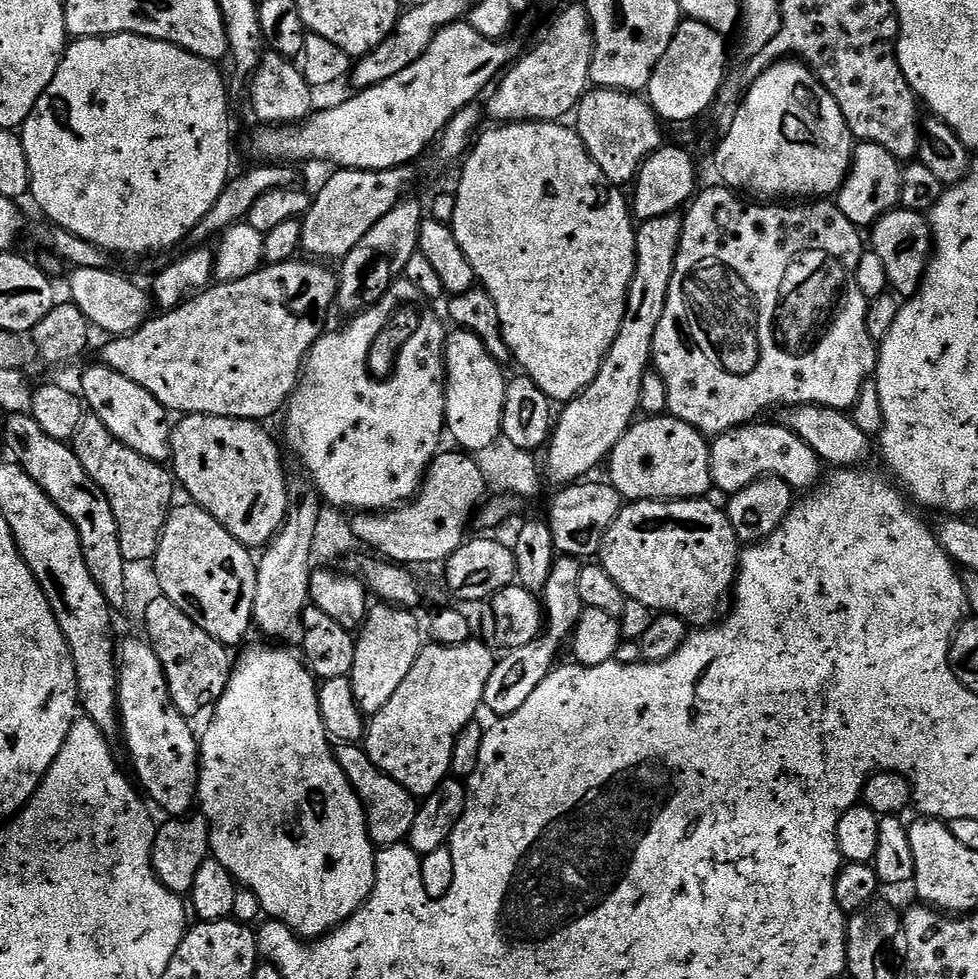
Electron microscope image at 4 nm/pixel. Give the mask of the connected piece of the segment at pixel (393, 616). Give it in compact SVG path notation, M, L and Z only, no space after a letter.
M383 602L377 603L369 607L364 623L355 637L354 666L350 679L354 698L365 717L375 716L378 710L382 710L382 706L386 706L386 702L390 702L390 698L394 698L394 690L402 686L406 674L410 674L410 666L414 666L418 658L422 641L420 641L420 628L412 615L413 613L407 608Z

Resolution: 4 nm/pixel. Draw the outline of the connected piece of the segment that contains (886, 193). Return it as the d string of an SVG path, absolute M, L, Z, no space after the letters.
M857 143L852 149L852 165L848 171L848 177L845 178L844 184L840 187L839 192L834 197L836 207L850 218L850 222L855 228L861 230L871 229L876 221L883 218L886 213L893 212L900 204L900 169L901 161L895 160L893 156L882 146L877 144Z

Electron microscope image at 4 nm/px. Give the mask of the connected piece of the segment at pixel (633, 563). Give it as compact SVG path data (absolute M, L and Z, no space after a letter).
M711 499L637 500L621 507L618 518L610 526L598 553L606 574L618 582L625 597L642 602L656 614L681 616L693 629L707 628L717 623L724 595L733 591L740 566L742 545L730 526L727 511L715 508Z

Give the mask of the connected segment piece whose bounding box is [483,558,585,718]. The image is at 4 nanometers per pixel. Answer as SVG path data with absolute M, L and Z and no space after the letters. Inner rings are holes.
M558 558L552 564L550 579L542 593L542 611L544 626L534 642L526 642L526 646L507 649L496 661L494 670L490 674L490 682L486 682L483 707L493 712L493 717L499 718L514 714L538 690L540 683L548 677L554 667L552 655L556 652L562 640L567 641L572 635L578 618L583 614L585 606L582 594L578 591L578 574L582 564L576 558ZM504 656L504 657L503 657Z

